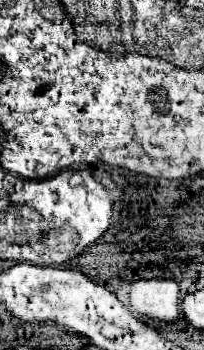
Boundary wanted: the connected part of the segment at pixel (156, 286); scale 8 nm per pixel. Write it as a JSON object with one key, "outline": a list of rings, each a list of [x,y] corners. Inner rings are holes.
{"outline":[[[141,279],[131,287],[129,307],[139,317],[175,321],[179,317],[179,285],[173,279]],[[137,303],[141,303],[141,309]]]}

